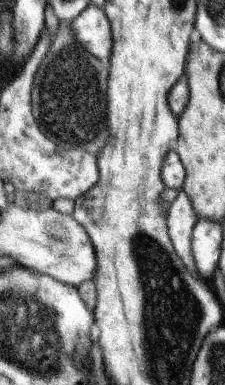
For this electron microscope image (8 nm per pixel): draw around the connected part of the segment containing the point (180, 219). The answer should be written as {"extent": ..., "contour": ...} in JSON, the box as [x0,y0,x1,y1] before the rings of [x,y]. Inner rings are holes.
{"extent":[165,190,199,279],"contour":[[[179,190],[175,199],[169,203],[165,219],[168,237],[175,254],[183,261],[183,265],[187,267],[189,273],[195,279],[198,279],[199,277],[195,273],[195,265],[193,265],[191,259],[191,249],[189,247],[191,231],[197,219],[195,211],[191,207],[191,201],[187,199],[182,190]]]}

